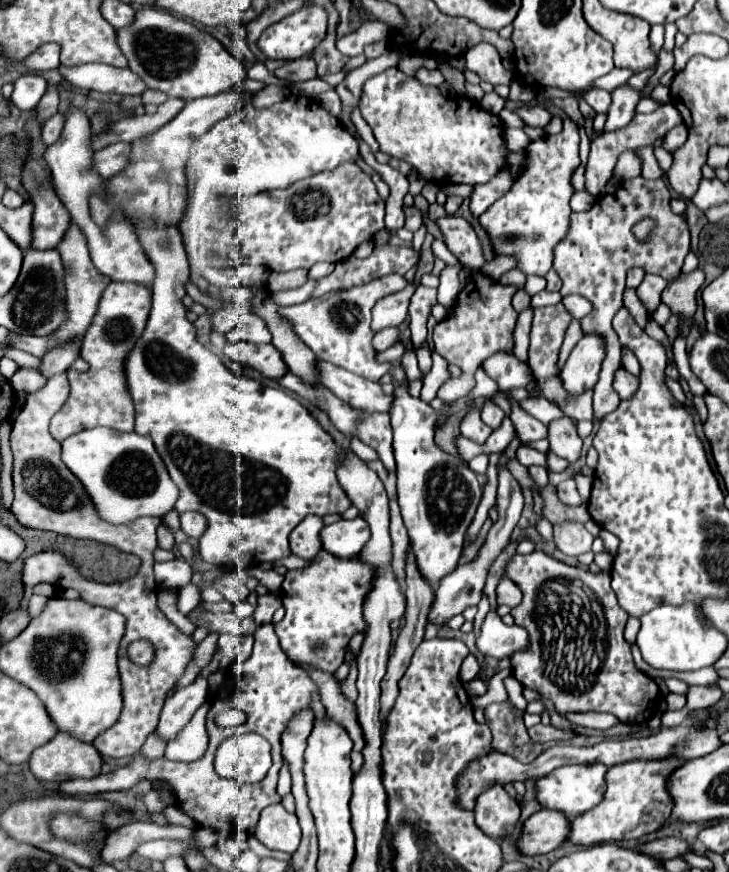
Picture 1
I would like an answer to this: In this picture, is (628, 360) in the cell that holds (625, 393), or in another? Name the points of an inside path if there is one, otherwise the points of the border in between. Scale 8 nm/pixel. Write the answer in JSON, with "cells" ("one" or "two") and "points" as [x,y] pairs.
{"cells":"two","points":[[622,366],[623,368],[626,368],[626,371],[628,371],[628,373],[631,373],[632,375],[639,377]]}

